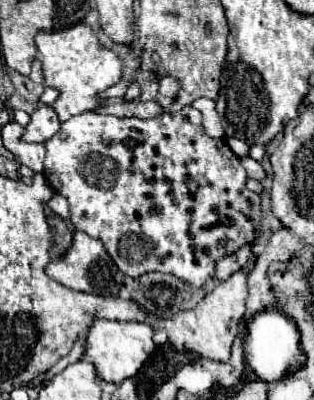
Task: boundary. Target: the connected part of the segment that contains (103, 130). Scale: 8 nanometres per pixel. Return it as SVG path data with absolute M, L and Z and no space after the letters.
M191 105L183 107L177 113L161 113L153 119L119 119L113 115L101 115L95 111L89 113L81 113L77 117L71 117L69 121L65 121L61 125L61 131L51 137L47 143L47 155L45 155L45 179L49 181L49 185L53 187L55 193L63 195L69 201L69 209L71 209L71 223L75 225L75 229L85 231L87 235L101 239L107 253L113 257L113 261L117 263L117 267L129 275L129 277L141 277L143 273L151 273L151 271L159 271L159 273L171 273L175 277L179 277L181 281L195 285L195 287L203 287L207 279L213 277L215 273L215 263L229 255L235 253L237 249L241 249L243 245L251 245L261 237L261 197L253 191L247 189L247 173L239 161L239 157L229 149L229 145L223 139L213 139L209 135L203 133L203 123L201 123L201 113L197 109L193 109Z

